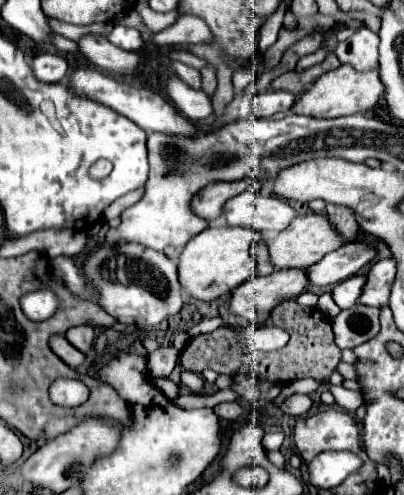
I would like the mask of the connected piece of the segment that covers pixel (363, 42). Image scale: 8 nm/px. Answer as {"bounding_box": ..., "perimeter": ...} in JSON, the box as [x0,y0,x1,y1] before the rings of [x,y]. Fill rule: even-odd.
{"bounding_box":[334,27,378,71],"perimeter":[[[362,27],[346,41],[338,43],[334,53],[342,63],[350,63],[358,71],[378,67],[378,35],[368,27]]]}

